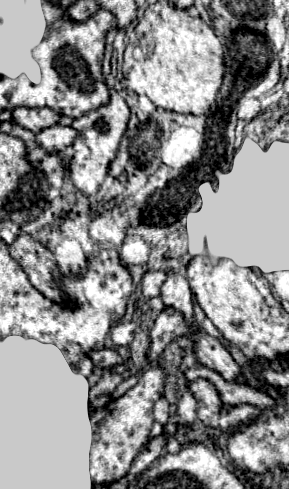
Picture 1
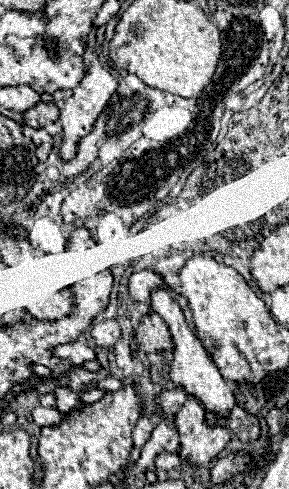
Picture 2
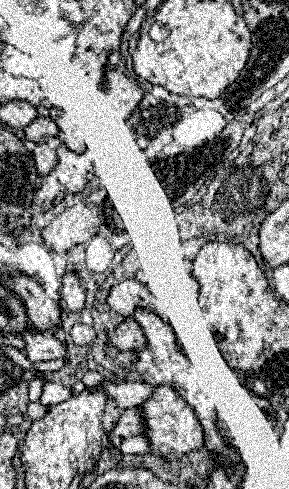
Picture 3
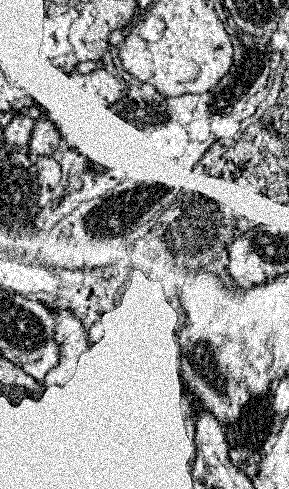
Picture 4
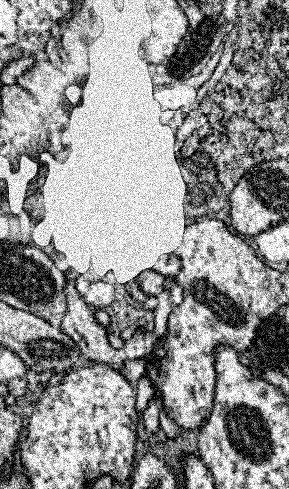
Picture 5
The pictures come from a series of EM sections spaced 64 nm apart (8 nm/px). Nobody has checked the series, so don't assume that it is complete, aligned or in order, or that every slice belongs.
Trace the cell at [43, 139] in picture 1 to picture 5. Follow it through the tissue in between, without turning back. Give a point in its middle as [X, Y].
[18, 104]

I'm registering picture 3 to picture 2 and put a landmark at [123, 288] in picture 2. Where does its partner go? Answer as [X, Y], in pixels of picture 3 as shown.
[101, 296]

